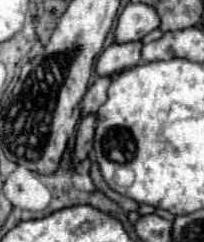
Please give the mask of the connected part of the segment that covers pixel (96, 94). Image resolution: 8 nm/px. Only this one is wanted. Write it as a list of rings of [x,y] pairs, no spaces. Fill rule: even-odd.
[[[98,77],[98,79],[88,87],[88,91],[86,91],[86,95],[84,95],[82,103],[80,103],[80,113],[82,113],[82,117],[96,113],[96,111],[100,109],[100,105],[104,105],[104,101],[106,101],[106,89],[108,89],[110,81],[112,81],[112,77]]]

